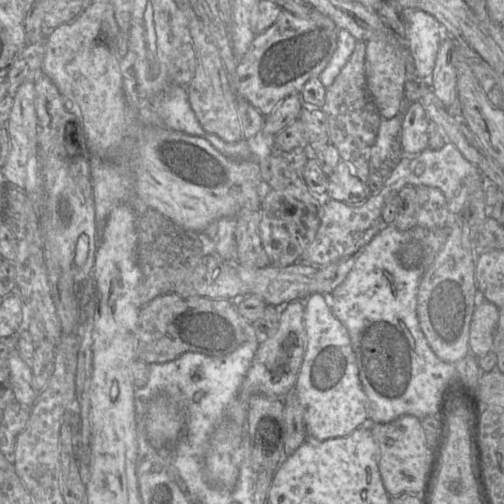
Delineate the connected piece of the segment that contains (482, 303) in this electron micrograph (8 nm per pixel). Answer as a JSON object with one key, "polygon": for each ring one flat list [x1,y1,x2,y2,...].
{"polygon":[[479,296,469,330,469,349,477,358,492,350,499,319,499,308]]}

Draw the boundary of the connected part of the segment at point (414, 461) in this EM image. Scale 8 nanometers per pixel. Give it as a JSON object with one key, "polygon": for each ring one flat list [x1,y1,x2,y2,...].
{"polygon":[[405,414,389,423,370,425,378,446,378,466,383,485,390,497,419,494,430,461,430,448,425,443,421,420]]}

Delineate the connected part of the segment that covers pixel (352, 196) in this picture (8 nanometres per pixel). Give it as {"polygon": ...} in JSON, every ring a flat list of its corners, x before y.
{"polygon":[[342,159,328,176,327,198,350,205,362,204,370,195,367,186,355,175,351,165]]}

